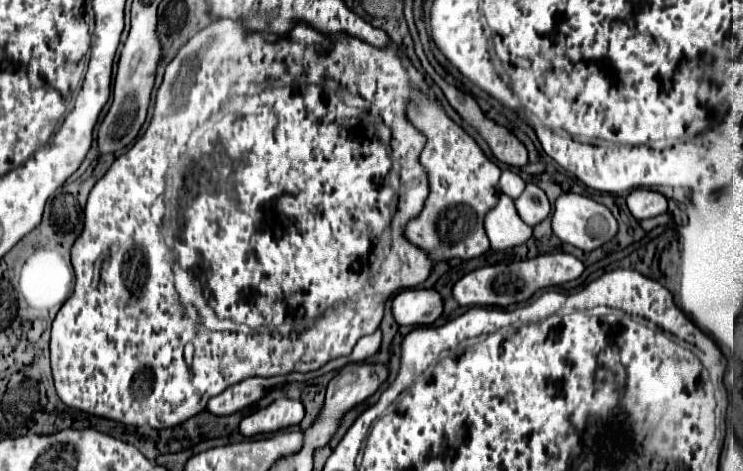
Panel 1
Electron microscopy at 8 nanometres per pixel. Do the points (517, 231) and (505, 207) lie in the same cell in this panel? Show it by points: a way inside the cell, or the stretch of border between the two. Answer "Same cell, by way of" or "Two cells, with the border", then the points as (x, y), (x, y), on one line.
Same cell, by way of (504, 223)

